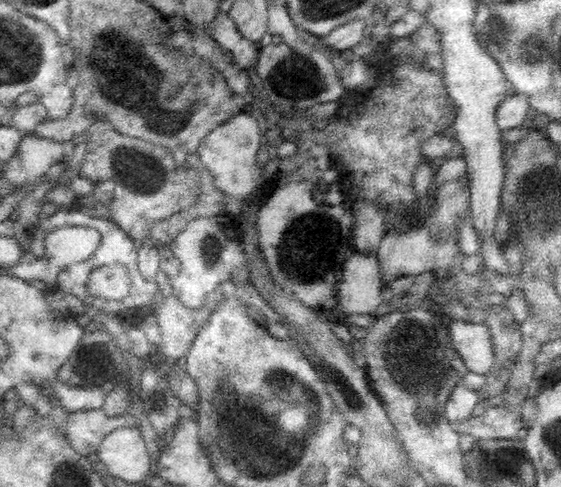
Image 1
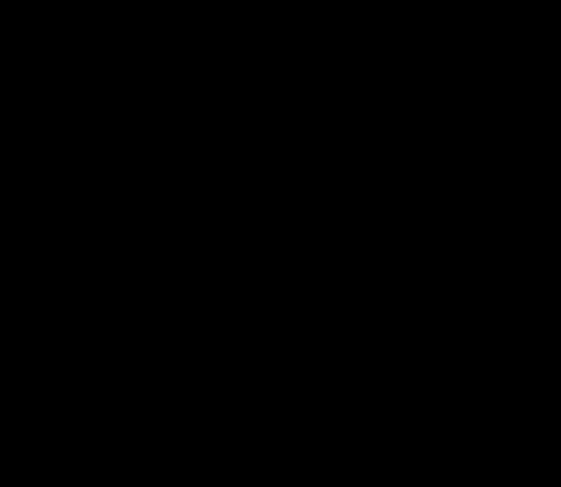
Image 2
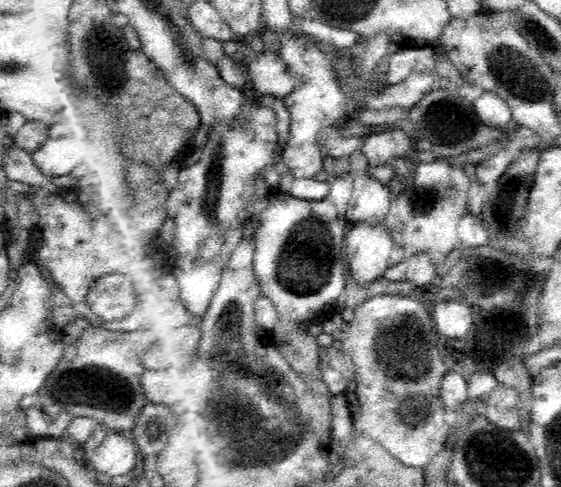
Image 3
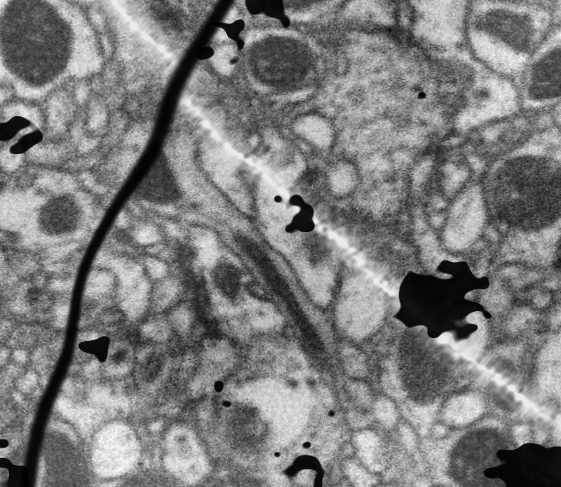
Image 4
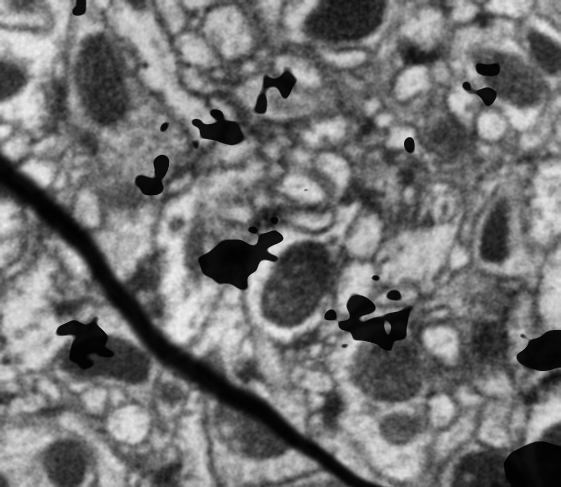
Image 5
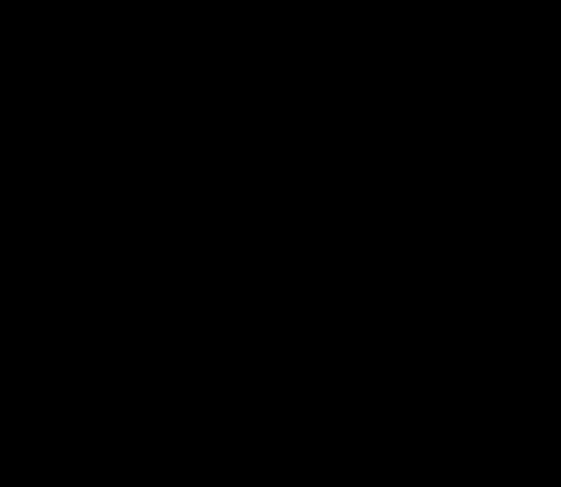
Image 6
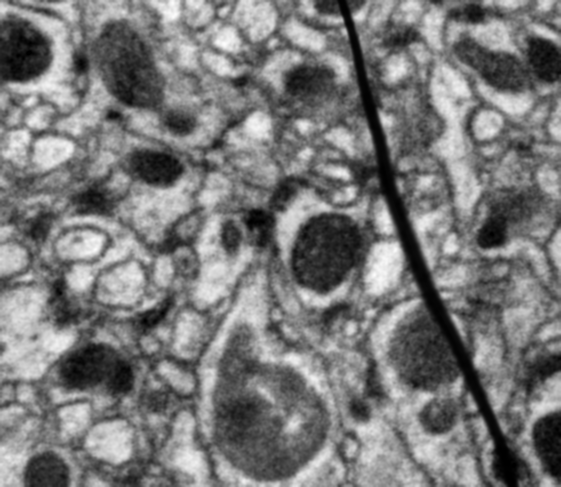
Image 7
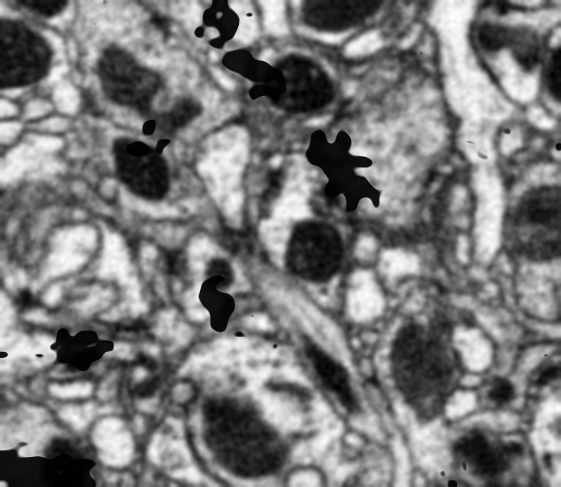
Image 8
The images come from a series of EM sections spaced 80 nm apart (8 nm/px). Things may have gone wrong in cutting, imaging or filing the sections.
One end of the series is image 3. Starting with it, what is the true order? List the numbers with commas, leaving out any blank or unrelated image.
3, 5, 7, 1, 8, 4

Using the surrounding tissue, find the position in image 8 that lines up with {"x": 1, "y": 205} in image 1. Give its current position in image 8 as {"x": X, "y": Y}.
{"x": 1, "y": 193}

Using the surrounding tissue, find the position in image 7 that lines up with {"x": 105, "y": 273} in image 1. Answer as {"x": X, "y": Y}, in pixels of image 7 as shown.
{"x": 118, "y": 277}

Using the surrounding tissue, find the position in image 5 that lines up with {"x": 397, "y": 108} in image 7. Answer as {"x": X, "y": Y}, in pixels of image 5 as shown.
{"x": 414, "y": 120}

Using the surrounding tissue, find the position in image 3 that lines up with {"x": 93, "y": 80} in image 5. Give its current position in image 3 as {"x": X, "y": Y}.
{"x": 99, "y": 55}

